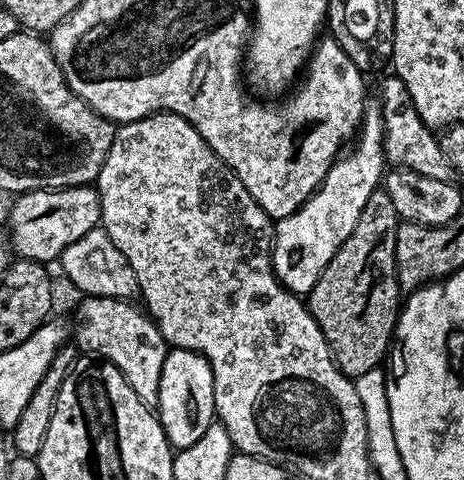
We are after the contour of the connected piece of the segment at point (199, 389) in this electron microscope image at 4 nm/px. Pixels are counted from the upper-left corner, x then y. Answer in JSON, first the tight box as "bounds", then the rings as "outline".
{"bounds":[155,348,216,449],"outline":[[[172,348],[166,354],[166,362],[162,362],[162,378],[158,382],[158,402],[155,411],[160,424],[173,449],[194,446],[202,434],[216,420],[214,406],[214,374],[210,370],[210,362],[197,352],[185,348]]]}

